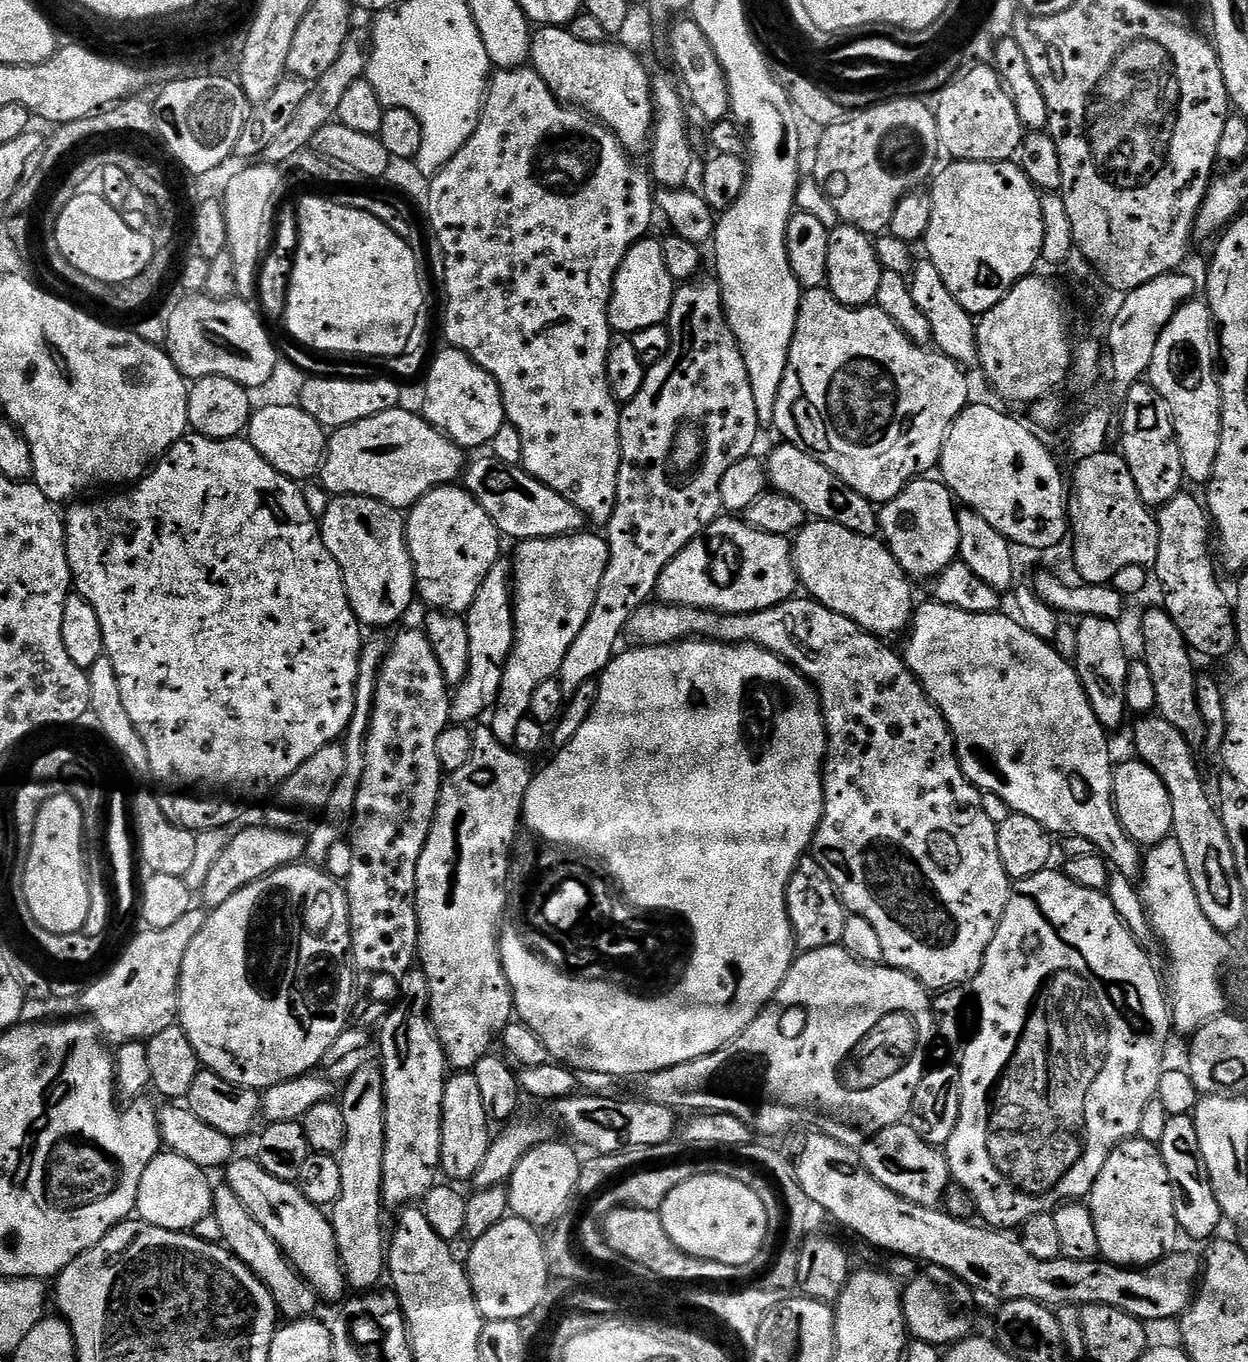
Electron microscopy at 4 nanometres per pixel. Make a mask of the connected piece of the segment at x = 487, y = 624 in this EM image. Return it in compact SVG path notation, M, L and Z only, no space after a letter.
M507 559L497 560L490 574L482 578L482 586L478 586L478 594L474 594L466 619L470 630L470 670L451 697L450 720L456 726L471 725L471 720L478 719L484 711L495 709L496 700L500 697L502 674L516 637L512 613L512 565Z

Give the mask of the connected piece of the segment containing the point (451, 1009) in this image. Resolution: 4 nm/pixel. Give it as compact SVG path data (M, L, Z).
M491 727L475 729L472 732L472 753L470 762L462 766L462 770L451 773L443 781L440 789L440 801L436 807L436 813L430 826L430 834L426 838L426 846L422 850L422 858L418 858L418 874L416 875L416 921L418 922L418 942L416 950L418 953L418 968L428 979L428 1018L432 1022L432 1029L436 1031L436 1037L440 1039L440 1045L444 1051L444 1059L449 1065L453 1064L456 1070L472 1070L476 1063L484 1056L493 1051L492 1036L499 1037L504 1027L510 1023L514 1016L512 1007L512 991L510 982L504 973L504 967L500 961L500 919L504 916L504 903L508 896L500 887L508 876L508 860L512 856L513 845L517 843L516 831L522 828L522 813L524 811L524 795L530 786L534 775L534 768L528 764L521 753L513 750L509 745L498 742L498 738L492 736Z

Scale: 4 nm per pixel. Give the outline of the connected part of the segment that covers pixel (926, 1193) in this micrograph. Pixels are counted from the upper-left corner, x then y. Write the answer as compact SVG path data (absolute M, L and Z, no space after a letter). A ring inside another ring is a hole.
M908 1122L883 1128L862 1145L859 1153L866 1170L875 1180L918 1206L937 1207L952 1180L947 1155L939 1147L926 1143L919 1131L915 1127L912 1129Z

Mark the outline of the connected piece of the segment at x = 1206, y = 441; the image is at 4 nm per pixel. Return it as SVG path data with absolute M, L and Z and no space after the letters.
M1193 298L1188 301L1187 304L1183 304L1173 317L1170 318L1170 322L1162 330L1161 337L1158 338L1158 344L1154 349L1153 362L1149 366L1146 373L1147 383L1154 386L1154 390L1158 390L1158 394L1162 394L1162 398L1166 398L1166 406L1170 406L1170 414L1172 415L1172 421L1174 422L1174 430L1176 431L1176 441L1180 447L1180 453L1182 454L1182 466L1184 467L1185 481L1191 482L1192 480L1200 486L1207 485L1214 474L1214 462L1218 458L1218 446L1220 445L1220 381L1218 379L1218 368L1212 365L1212 352L1214 356L1214 321L1212 319L1212 311L1208 309L1207 303L1203 299Z

